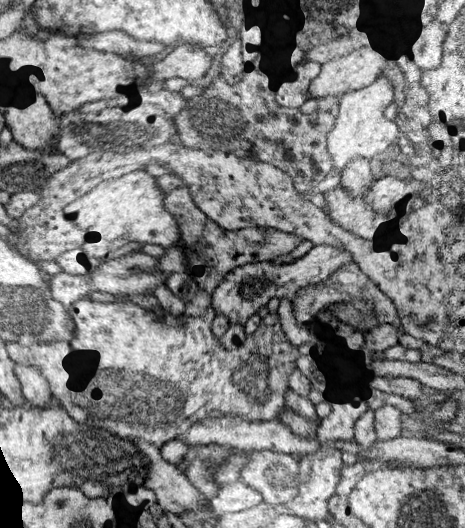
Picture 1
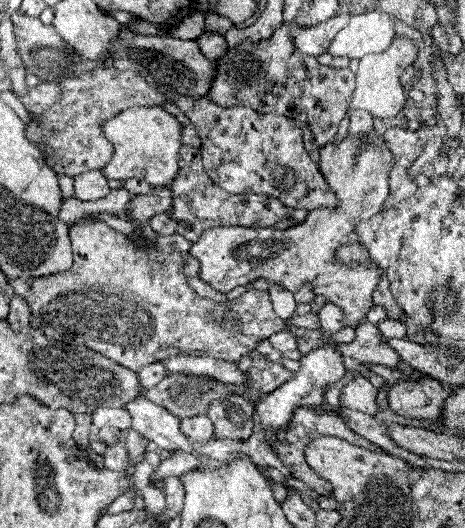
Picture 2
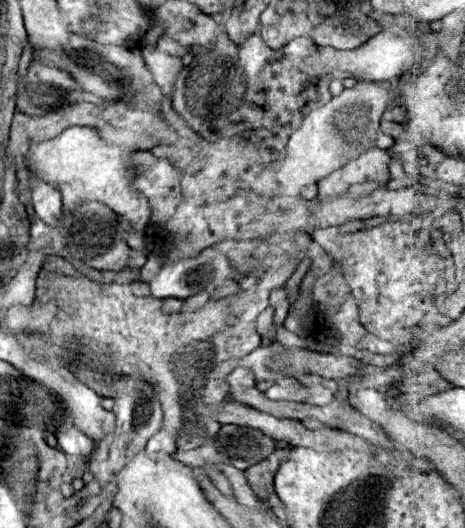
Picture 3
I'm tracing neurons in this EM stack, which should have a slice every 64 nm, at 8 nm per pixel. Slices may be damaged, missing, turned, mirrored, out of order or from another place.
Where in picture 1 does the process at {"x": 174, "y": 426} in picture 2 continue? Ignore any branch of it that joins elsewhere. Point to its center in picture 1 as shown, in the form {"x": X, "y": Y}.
{"x": 173, "y": 493}

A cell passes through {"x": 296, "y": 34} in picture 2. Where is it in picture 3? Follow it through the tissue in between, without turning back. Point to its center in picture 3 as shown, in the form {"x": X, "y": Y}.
{"x": 320, "y": 65}

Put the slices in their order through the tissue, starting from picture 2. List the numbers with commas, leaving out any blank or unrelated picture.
2, 1, 3

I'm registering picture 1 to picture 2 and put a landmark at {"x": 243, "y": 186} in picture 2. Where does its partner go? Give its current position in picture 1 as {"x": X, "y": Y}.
{"x": 243, "y": 223}

